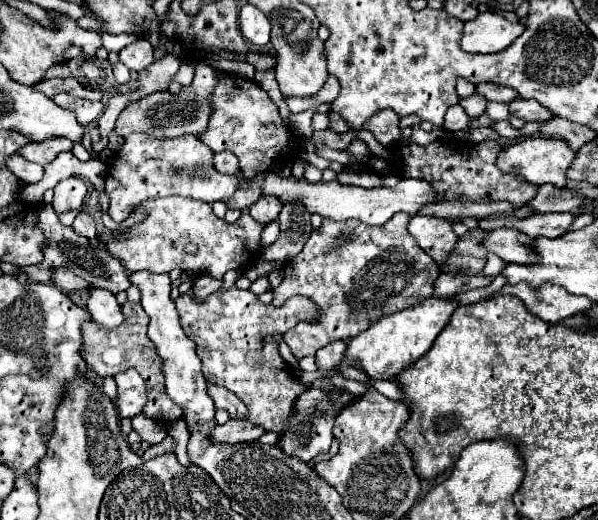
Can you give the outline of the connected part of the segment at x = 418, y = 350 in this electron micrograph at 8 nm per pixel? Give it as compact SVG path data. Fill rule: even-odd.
M429 297L423 303L415 305L413 309L395 313L395 315L387 315L387 317L379 319L377 323L373 323L367 331L363 331L361 335L351 339L341 365L357 363L373 379L393 379L407 365L413 365L431 349L433 341L437 339L441 329L447 325L447 321L455 309L457 309L455 299Z

